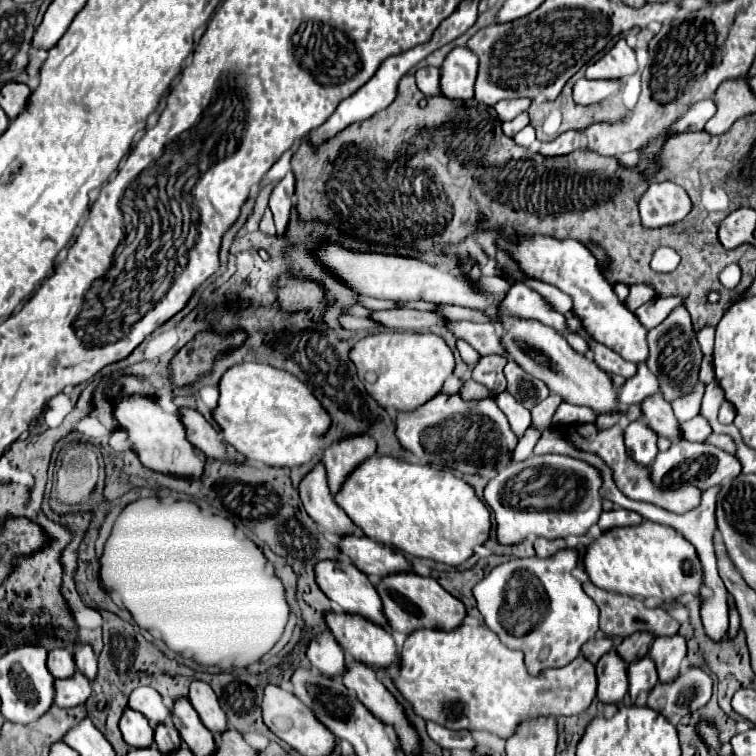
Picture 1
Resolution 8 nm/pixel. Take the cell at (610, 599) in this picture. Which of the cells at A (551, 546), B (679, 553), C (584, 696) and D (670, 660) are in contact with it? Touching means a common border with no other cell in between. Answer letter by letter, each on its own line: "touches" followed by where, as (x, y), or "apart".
A: apart
B: touches (608, 589)
C: apart
D: touches (666, 636)

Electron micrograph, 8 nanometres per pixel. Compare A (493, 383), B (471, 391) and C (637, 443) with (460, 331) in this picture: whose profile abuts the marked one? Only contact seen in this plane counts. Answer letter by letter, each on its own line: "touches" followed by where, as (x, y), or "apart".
A: touches (494, 354)
B: apart
C: apart

